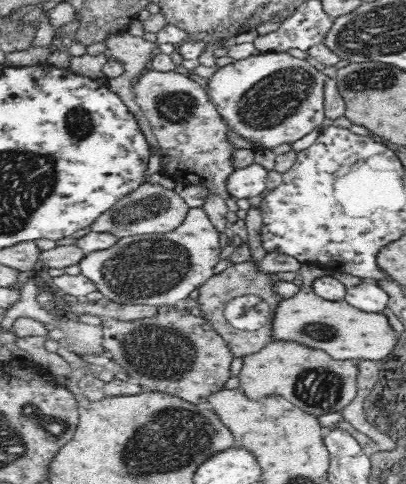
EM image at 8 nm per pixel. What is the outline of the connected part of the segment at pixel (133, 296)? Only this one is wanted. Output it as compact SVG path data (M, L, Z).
M190 208L181 226L163 234L135 234L119 238L111 248L86 254L80 261L80 274L95 284L95 290L109 300L124 305L151 305L157 308L182 305L184 300L209 278L219 262L220 232L213 226L204 209Z

